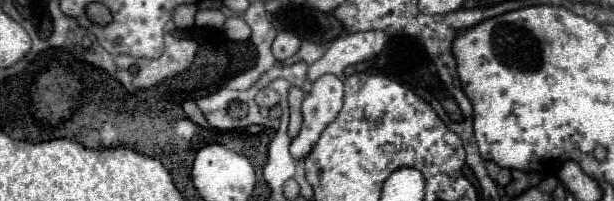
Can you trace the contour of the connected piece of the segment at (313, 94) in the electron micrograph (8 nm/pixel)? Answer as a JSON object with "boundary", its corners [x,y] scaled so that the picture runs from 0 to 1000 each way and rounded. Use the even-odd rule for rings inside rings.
{"boundary":[[[526,373],[510,413],[510,443],[493,502],[493,632],[487,682],[474,701],[474,771],[490,801],[516,711],[523,652],[549,582],[559,532],[559,413],[546,373]]]}

